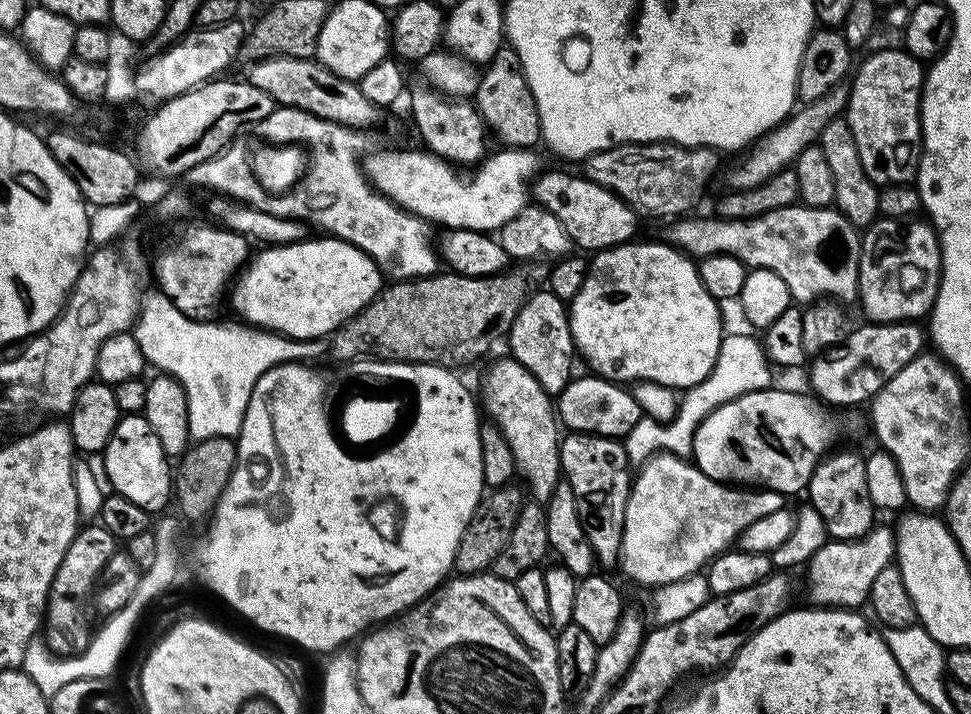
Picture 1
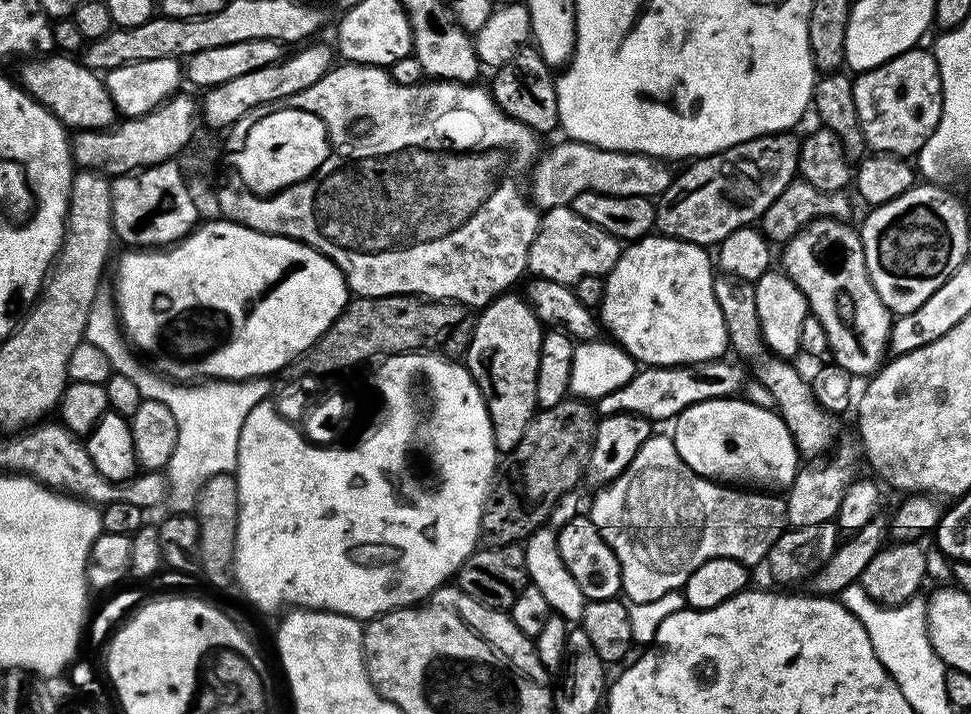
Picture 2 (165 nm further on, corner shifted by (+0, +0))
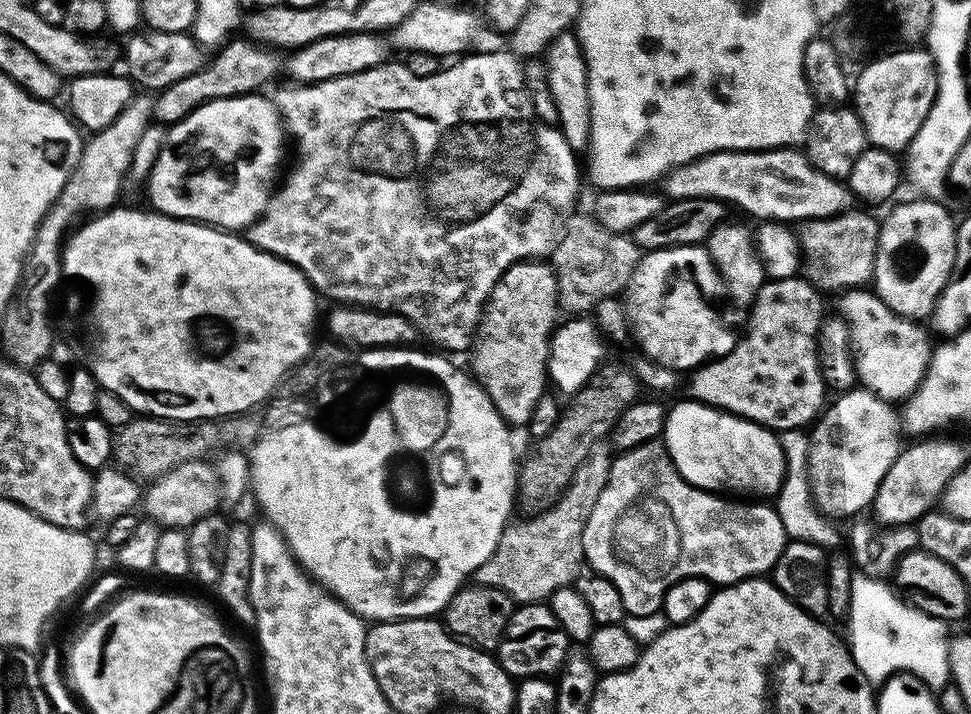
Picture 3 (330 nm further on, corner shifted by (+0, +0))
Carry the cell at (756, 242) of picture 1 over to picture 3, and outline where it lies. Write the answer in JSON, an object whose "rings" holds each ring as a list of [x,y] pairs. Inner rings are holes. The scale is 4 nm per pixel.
{"rings":[[[867,287],[849,288],[839,300],[839,315],[847,322],[852,335],[857,381],[878,398],[889,402],[906,401],[923,382],[931,362],[934,344],[928,341],[929,329],[923,323],[907,320],[890,310],[890,306],[883,304],[875,291]]]}

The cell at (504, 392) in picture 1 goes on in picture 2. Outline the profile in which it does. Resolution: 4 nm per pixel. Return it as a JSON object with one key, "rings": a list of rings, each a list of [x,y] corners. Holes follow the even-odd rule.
{"rings":[[[572,489],[560,496],[559,502],[548,515],[547,522],[536,528],[524,544],[525,573],[531,585],[539,590],[539,593],[542,594],[544,600],[548,603],[549,609],[555,615],[561,616],[568,624],[576,624],[583,619],[586,601],[581,592],[580,584],[570,574],[565,560],[563,561],[560,556],[558,536],[567,524],[575,518],[578,512],[580,506],[578,493],[577,489]]]}

